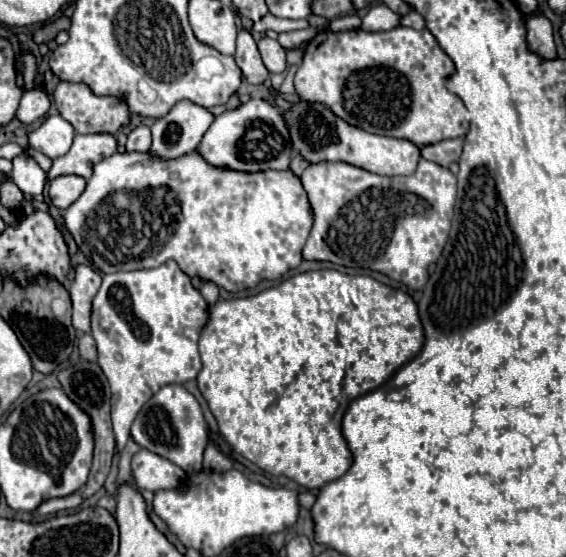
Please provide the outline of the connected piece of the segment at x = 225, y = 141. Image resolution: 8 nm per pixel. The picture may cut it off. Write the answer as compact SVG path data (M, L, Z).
M251 98L247 104L217 116L203 134L197 152L215 168L231 168L239 172L289 170L291 140L281 110L265 100Z

